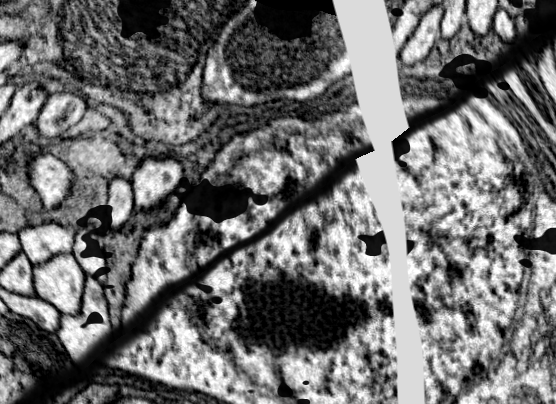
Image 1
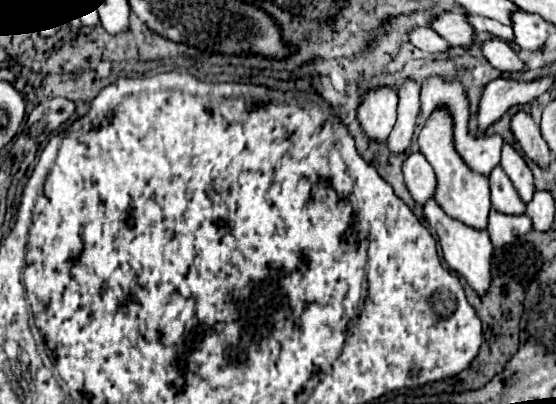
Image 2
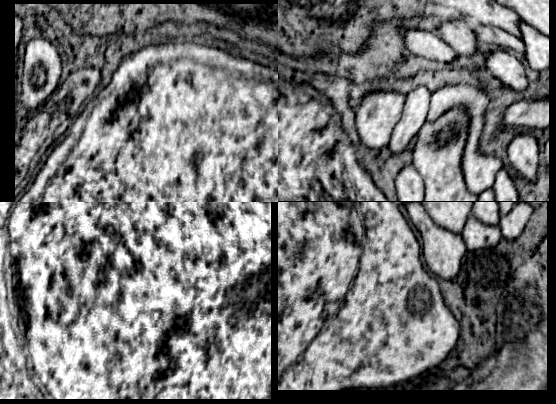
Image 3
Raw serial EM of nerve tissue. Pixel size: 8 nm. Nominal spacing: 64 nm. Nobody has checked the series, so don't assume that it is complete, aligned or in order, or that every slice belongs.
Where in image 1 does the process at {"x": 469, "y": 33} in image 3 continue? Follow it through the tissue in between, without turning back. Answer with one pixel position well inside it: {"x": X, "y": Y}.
{"x": 25, "y": 105}

